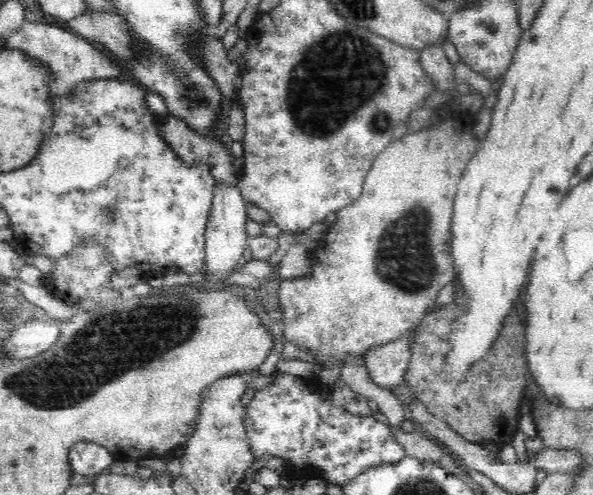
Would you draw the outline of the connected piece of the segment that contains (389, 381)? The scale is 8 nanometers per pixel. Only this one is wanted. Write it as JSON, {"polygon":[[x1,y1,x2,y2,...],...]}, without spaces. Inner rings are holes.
{"polygon":[[413,336,403,337,391,343,377,345,363,353,363,360,371,380,382,389,399,387,409,363,409,343]]}

